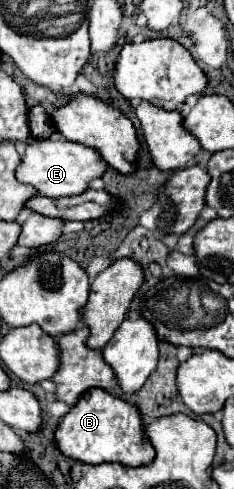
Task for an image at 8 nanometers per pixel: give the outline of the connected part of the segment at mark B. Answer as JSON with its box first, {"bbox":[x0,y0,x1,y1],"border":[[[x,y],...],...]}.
{"bbox":[55,389,153,467],"border":[[[87,389],[79,401],[71,407],[67,415],[61,417],[55,429],[55,447],[65,455],[81,463],[121,463],[127,467],[137,467],[153,457],[153,447],[143,435],[143,425],[139,413],[129,401],[109,395],[103,389]]]}

